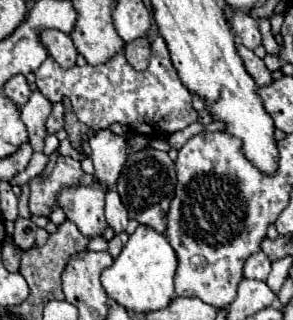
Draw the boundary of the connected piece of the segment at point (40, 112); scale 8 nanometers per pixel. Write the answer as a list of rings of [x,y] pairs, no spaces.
[[[34,91],[28,103],[22,107],[22,121],[28,129],[30,145],[34,147],[34,151],[42,151],[44,147],[44,137],[48,135],[44,123],[50,111],[52,111],[52,103],[40,91]]]

